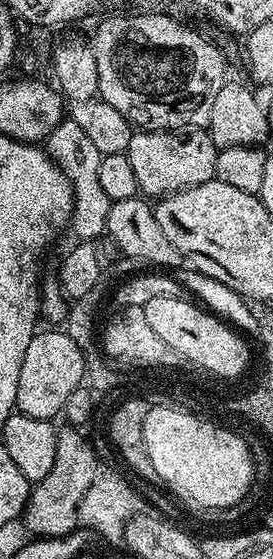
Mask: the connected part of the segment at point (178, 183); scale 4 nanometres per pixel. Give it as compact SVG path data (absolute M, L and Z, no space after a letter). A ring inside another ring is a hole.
M137 129L131 137L127 154L135 172L138 192L145 197L164 197L188 187L203 185L214 178L218 150L205 129L189 129L184 133Z

